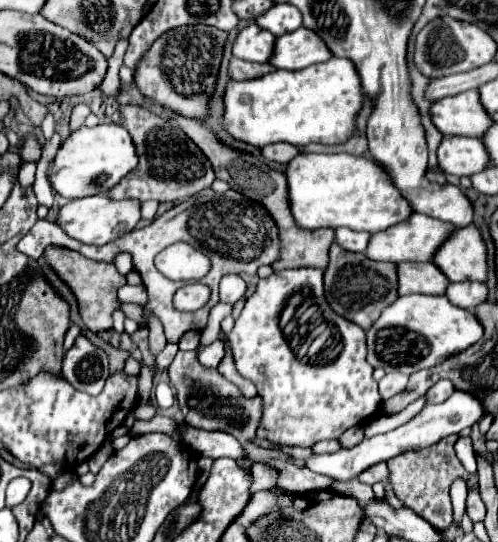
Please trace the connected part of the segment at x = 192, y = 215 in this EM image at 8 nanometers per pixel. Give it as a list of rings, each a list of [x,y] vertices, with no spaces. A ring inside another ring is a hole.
[[[204,189],[204,191],[196,193],[194,197],[190,197],[186,203],[174,205],[170,211],[166,211],[164,215],[154,219],[148,227],[134,229],[134,231],[122,235],[120,239],[116,239],[112,243],[106,243],[106,245],[100,245],[100,247],[80,243],[80,241],[72,239],[70,235],[64,235],[64,231],[60,231],[58,225],[54,225],[46,219],[38,219],[34,223],[34,227],[20,239],[18,251],[32,257],[32,259],[38,259],[48,245],[68,247],[72,251],[82,253],[88,259],[98,259],[98,261],[112,261],[118,251],[132,253],[134,271],[140,273],[142,283],[148,291],[148,303],[144,305],[144,317],[148,321],[148,313],[158,315],[158,319],[164,325],[166,339],[172,341],[172,343],[178,343],[178,339],[190,329],[194,329],[194,331],[206,329],[210,309],[220,301],[218,283],[226,273],[256,275],[260,265],[272,265],[276,261],[276,257],[280,259],[280,239],[278,239],[278,227],[276,227],[274,219],[270,215],[266,215],[264,205],[260,205],[260,203],[256,203],[256,201],[236,193],[232,189],[228,189],[226,193],[216,193],[212,189]],[[178,241],[184,241],[184,243],[190,243],[196,249],[202,249],[208,255],[208,259],[212,261],[212,269],[202,279],[202,283],[206,283],[212,289],[212,297],[210,297],[206,307],[202,307],[200,311],[194,311],[194,313],[180,313],[172,307],[172,295],[176,293],[178,283],[166,279],[154,267],[154,257],[162,249],[166,249],[168,245],[178,243]]]

